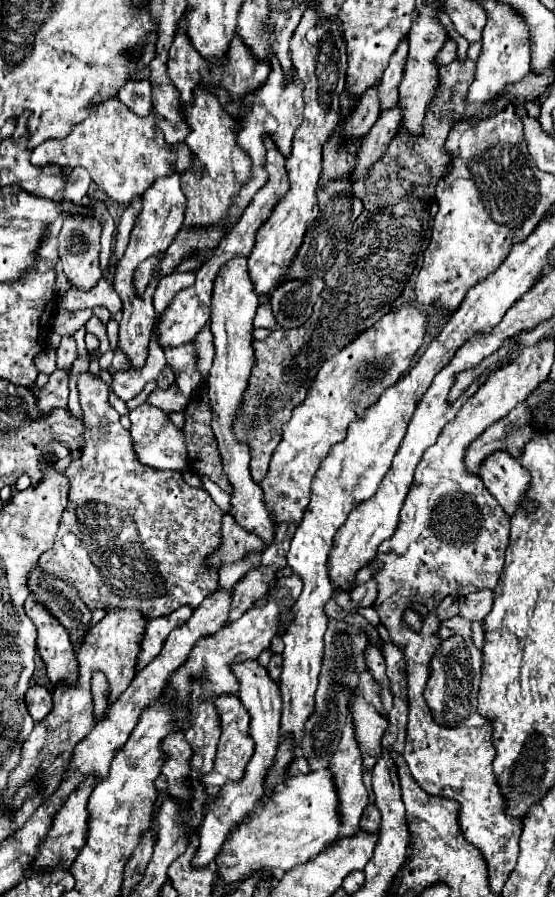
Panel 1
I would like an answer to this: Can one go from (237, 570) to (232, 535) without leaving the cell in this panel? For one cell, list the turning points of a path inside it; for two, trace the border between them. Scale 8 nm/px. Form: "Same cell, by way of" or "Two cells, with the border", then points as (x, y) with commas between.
Two cells, with the border (219, 569), (223, 568), (225, 565), (228, 564), (241, 562), (243, 559), (245, 559), (245, 557), (248, 557), (250, 554), (262, 552)

